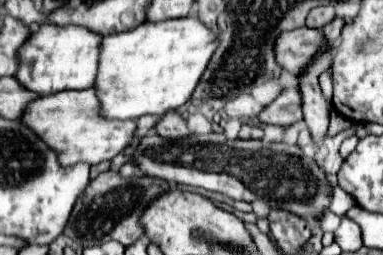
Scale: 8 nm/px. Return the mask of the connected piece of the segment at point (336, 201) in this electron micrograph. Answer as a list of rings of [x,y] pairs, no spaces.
[[[329,178],[329,198],[331,198],[331,204],[329,204],[329,210],[331,212],[335,212],[335,214],[345,214],[355,202],[353,202],[353,198],[349,198],[349,194],[345,194],[345,190],[341,190],[341,186],[333,180],[333,178]]]

